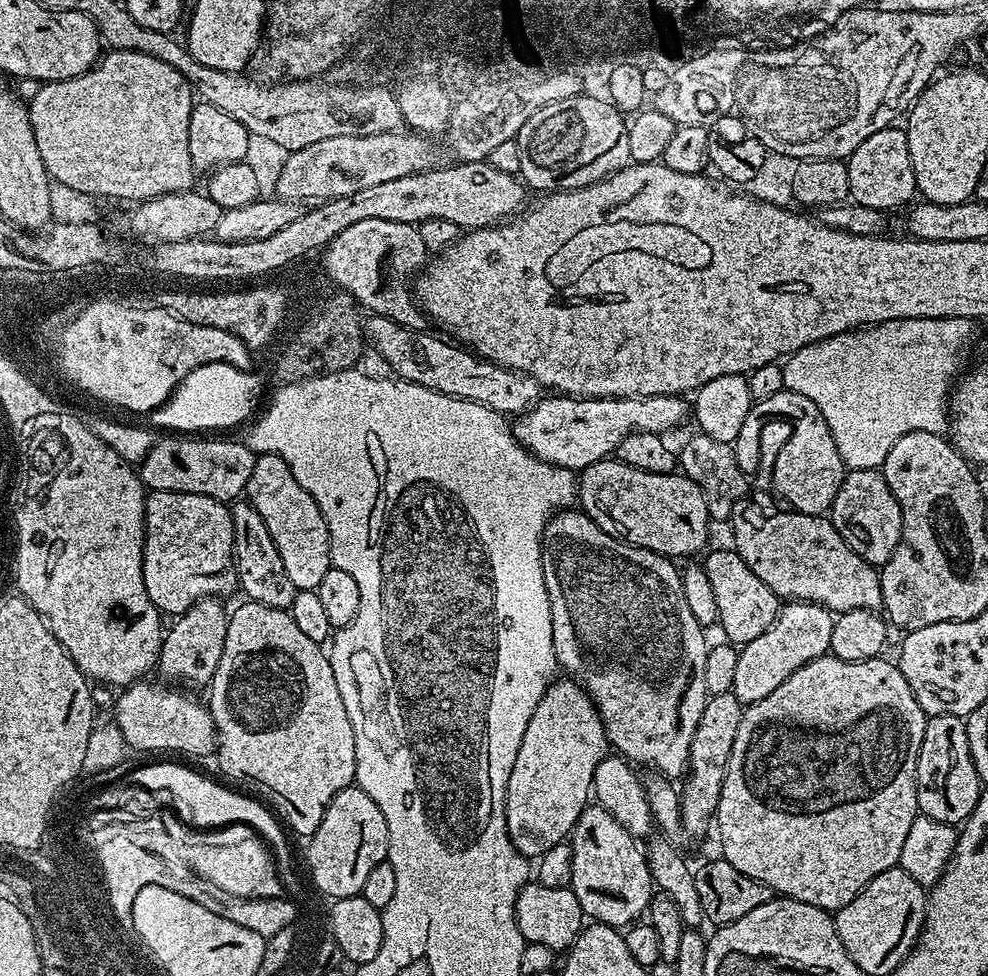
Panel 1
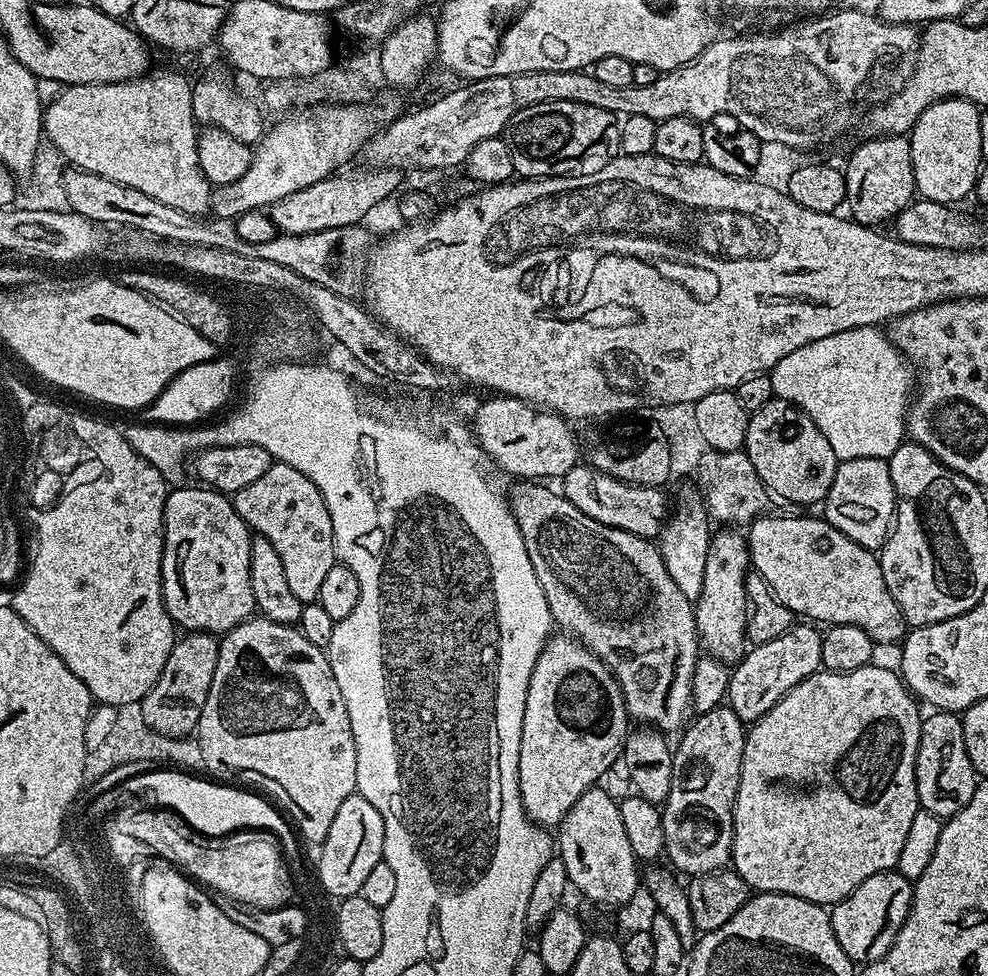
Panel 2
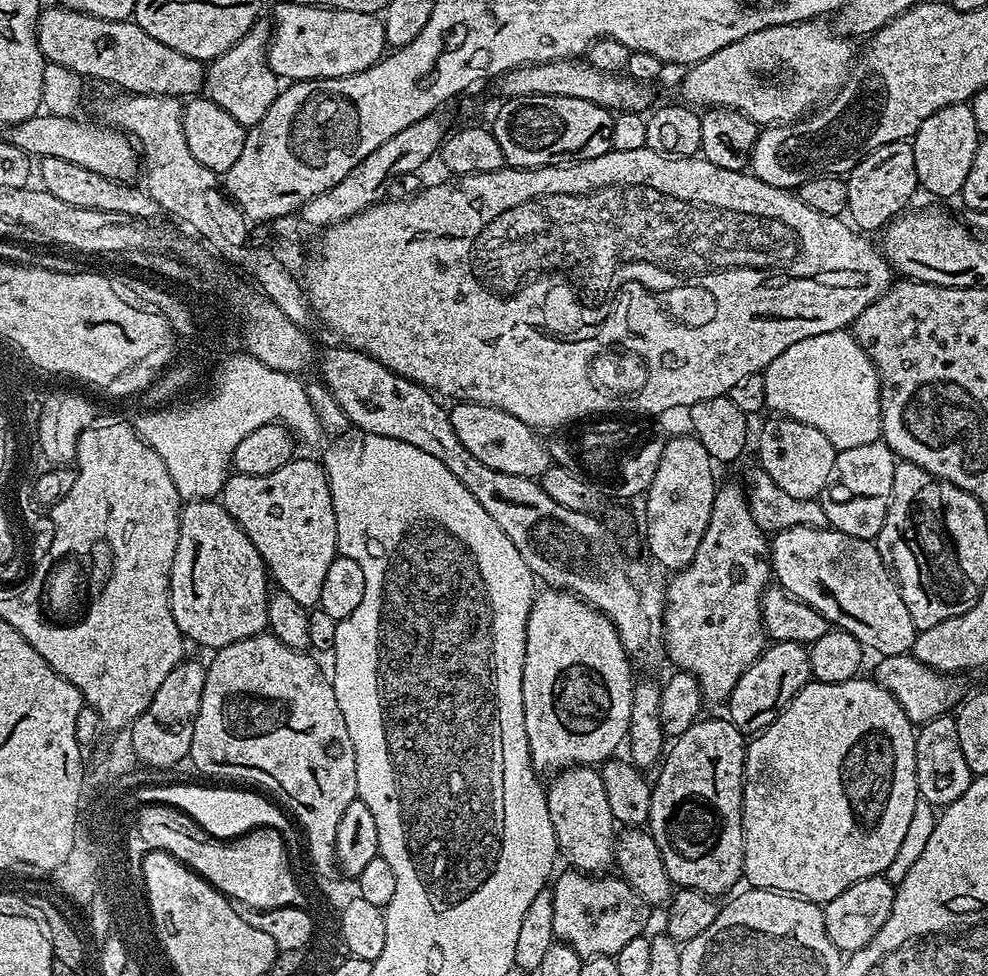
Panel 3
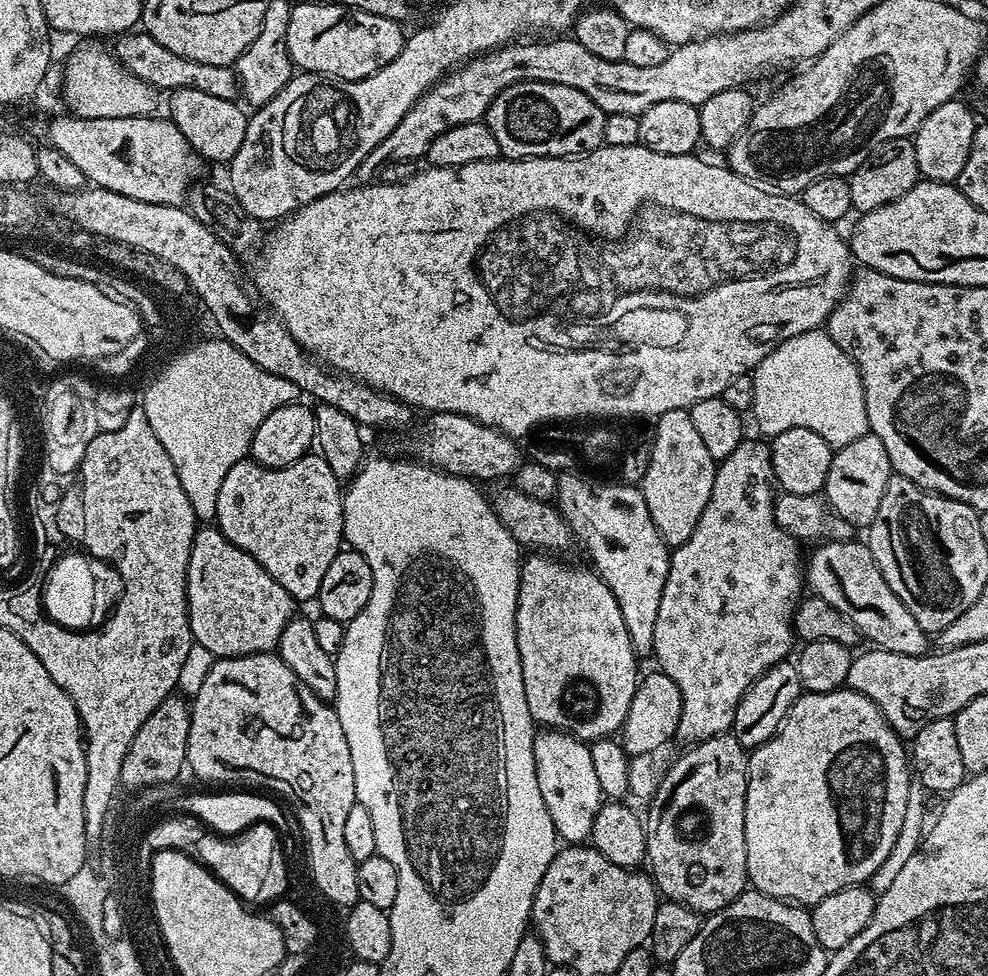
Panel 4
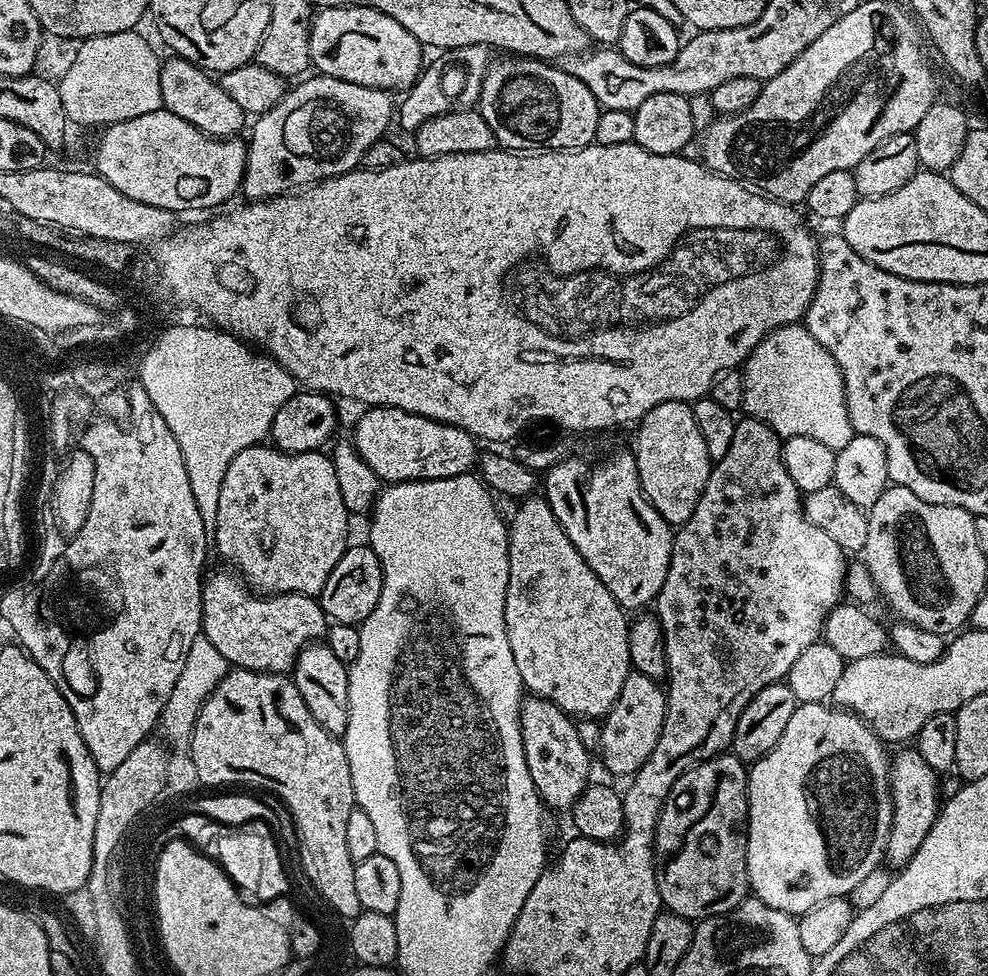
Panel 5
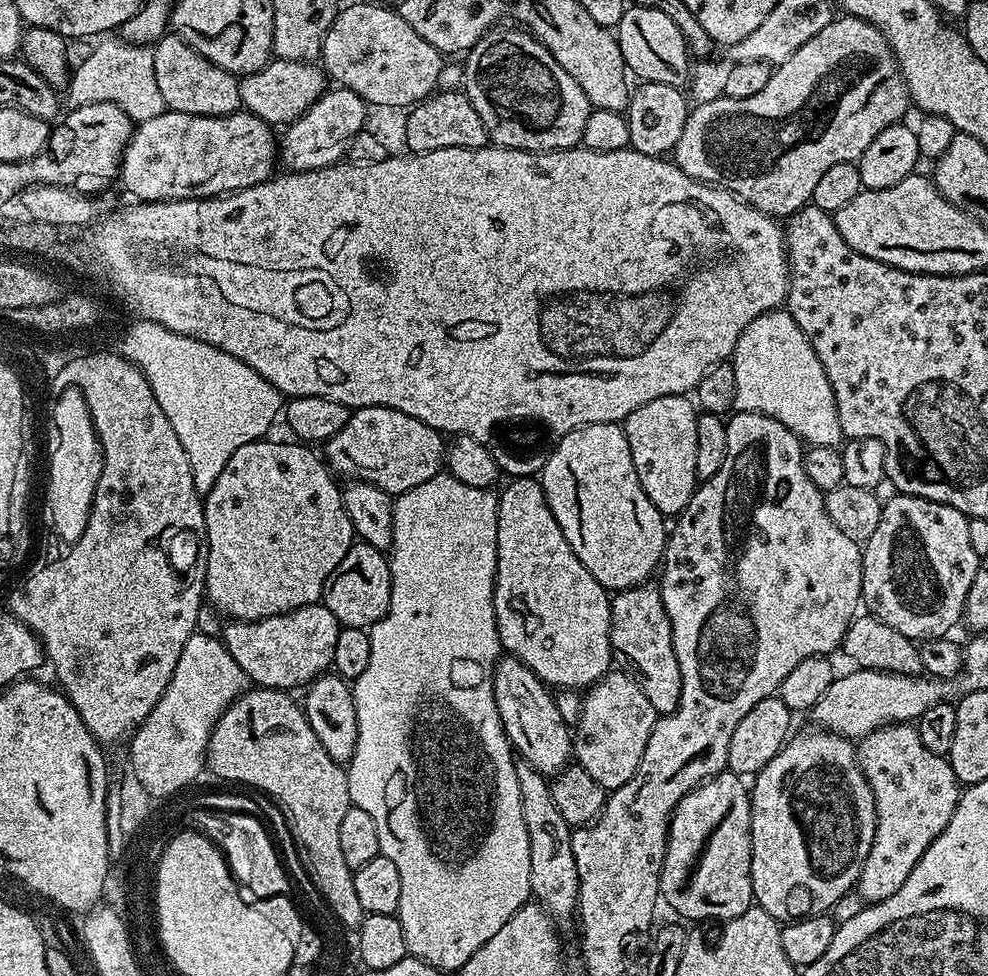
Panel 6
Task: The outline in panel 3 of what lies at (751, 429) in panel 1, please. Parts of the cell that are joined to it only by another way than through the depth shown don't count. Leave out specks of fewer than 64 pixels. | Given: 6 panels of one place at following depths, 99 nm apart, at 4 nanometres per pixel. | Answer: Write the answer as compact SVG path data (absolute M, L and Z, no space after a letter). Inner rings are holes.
M788 416L768 418L760 428L760 441L756 448L760 451L759 467L764 469L770 478L786 494L794 494L794 498L814 500L826 486L826 477L834 467L837 448L832 445L830 438L822 434L822 430L814 430L814 426L806 426L806 422L791 420Z

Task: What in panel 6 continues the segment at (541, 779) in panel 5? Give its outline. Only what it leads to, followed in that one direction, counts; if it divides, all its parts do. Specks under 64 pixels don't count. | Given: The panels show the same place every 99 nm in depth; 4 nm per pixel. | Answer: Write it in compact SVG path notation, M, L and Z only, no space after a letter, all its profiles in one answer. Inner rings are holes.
M505 655L496 661L492 689L504 732L512 743L515 755L549 778L568 767L574 756L574 732L562 720L549 685L538 679L534 670L527 668L521 660Z

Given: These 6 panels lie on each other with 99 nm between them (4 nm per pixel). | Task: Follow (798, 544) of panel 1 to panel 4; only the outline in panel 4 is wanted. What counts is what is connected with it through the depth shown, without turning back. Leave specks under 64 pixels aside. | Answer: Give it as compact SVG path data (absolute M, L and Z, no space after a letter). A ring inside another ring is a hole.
M859 539L829 540L821 543L806 560L806 584L811 595L821 596L834 610L838 610L855 626L857 633L869 640L869 645L885 648L894 654L910 654L923 656L929 651L929 633L914 622L914 614L906 610L906 606L890 590L886 578L882 578L882 570L878 570L878 562L874 562L874 554L867 543Z

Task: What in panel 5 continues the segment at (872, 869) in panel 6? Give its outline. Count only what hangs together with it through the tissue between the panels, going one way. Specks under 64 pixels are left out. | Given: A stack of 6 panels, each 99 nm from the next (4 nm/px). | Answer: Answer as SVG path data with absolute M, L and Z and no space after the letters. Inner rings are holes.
M908 746L891 757L888 781L892 787L892 825L888 835L888 844L884 848L884 860L892 863L893 869L899 870L914 858L918 846L930 834L930 826L940 816L942 795L940 796L941 777L926 763L926 758L915 747Z

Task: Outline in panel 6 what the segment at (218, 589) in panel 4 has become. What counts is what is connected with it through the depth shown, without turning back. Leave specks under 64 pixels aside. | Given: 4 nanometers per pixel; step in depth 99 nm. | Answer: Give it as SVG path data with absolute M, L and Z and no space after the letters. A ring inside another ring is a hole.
M323 602L307 604L298 610L278 614L261 620L232 620L224 628L222 639L230 658L242 666L249 681L261 688L278 688L281 690L303 689L333 667L332 659L342 625Z

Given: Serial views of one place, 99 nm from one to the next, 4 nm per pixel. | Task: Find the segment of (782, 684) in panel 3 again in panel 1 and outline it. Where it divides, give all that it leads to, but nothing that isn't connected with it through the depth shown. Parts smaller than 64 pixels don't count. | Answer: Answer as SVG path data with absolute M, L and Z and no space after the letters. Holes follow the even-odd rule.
M809 600L785 603L770 630L766 630L766 634L758 634L754 642L739 649L732 693L744 706L762 702L762 698L778 690L778 686L782 686L782 682L786 682L794 670L806 666L806 662L814 662L819 656L829 655L830 630L834 630L834 613L829 608L811 604Z

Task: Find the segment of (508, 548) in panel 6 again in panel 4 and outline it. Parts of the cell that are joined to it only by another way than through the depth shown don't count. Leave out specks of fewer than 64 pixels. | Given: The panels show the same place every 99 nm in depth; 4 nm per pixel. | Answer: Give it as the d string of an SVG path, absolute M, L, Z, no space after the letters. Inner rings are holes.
M528 554L520 566L516 641L522 662L526 706L530 706L530 714L537 725L593 742L611 737L624 727L624 719L636 693L638 657L632 649L630 634L626 634L622 610L606 582L591 567L572 569L560 560L563 559L548 554Z

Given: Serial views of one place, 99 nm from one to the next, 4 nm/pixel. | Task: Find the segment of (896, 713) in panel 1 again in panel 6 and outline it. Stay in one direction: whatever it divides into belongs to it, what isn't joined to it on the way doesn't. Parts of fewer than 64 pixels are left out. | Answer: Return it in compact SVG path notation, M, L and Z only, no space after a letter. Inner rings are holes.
M823 730L815 731L800 733L797 731L781 748L778 755L762 771L756 773L750 784L752 797L752 894L759 907L766 909L774 919L781 922L791 922L800 920L803 916L818 916L827 913L834 906L834 902L838 902L838 898L842 898L842 894L853 891L857 887L860 871L866 862L866 854L870 854L870 846L874 842L874 830L876 829L874 794L870 790L870 782L866 778L866 774L860 768L857 745L849 737Z

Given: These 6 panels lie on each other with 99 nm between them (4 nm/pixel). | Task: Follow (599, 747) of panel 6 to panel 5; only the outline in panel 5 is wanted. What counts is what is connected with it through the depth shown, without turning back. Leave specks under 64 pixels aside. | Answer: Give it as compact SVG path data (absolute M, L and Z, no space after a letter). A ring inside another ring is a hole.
M631 671L622 686L622 694L616 699L616 705L603 717L601 742L598 757L608 772L616 776L631 778L636 775L654 754L654 746L658 746L658 734L662 734L662 726L668 709L668 697L661 681L650 678L638 671Z

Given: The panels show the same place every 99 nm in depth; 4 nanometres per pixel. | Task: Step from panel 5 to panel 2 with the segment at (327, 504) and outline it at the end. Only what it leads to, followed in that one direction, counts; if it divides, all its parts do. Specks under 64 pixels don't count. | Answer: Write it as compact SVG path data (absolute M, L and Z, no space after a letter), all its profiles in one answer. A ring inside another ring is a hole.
M273 462L258 482L250 482L250 486L235 492L231 502L249 529L278 550L278 558L282 558L286 569L286 582L296 597L305 605L319 601L322 582L337 558L330 510L326 510L318 486L294 466Z

